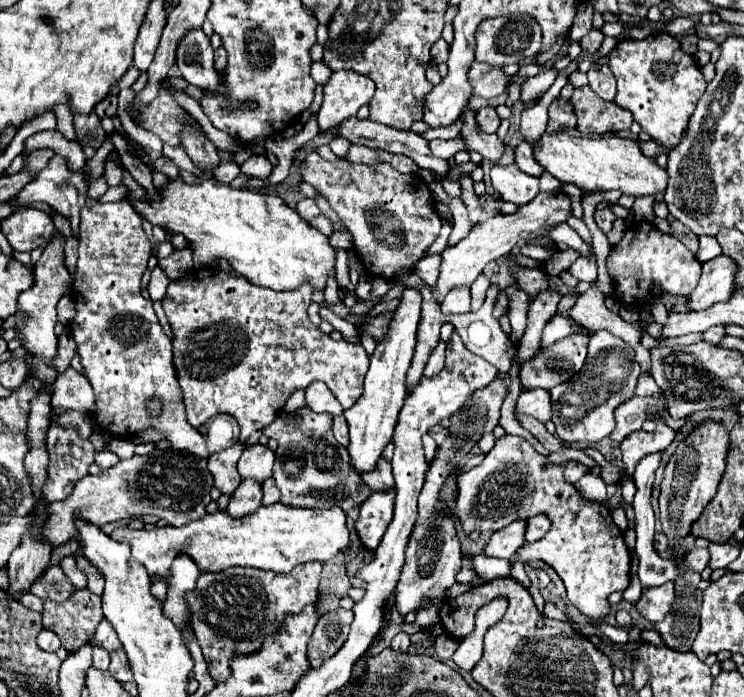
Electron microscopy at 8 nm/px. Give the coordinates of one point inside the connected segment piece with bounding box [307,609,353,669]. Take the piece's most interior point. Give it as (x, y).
(331, 631)

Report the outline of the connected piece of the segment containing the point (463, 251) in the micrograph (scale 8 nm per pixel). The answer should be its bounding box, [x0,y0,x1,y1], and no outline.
[433,191,573,301]

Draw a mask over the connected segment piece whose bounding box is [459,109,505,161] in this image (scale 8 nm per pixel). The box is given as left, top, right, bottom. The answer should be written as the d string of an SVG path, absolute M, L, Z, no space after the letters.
M465 109L461 113L461 119L463 119L463 129L461 129L461 139L465 139L467 143L467 151L477 151L481 153L485 159L489 161L499 161L501 155L505 153L505 143L497 137L497 133L493 135L487 135L487 133L481 133L473 121L475 113Z

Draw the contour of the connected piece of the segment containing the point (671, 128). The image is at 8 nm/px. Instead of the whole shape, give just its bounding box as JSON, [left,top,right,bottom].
[607,33,707,149]

